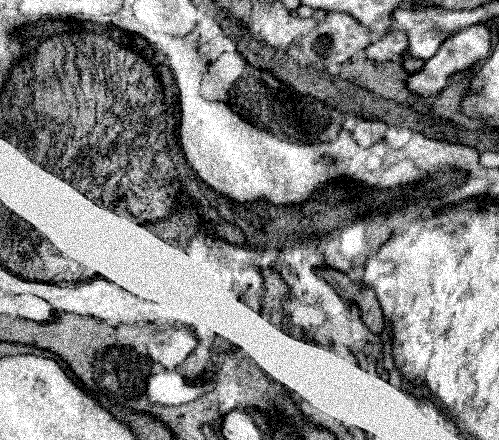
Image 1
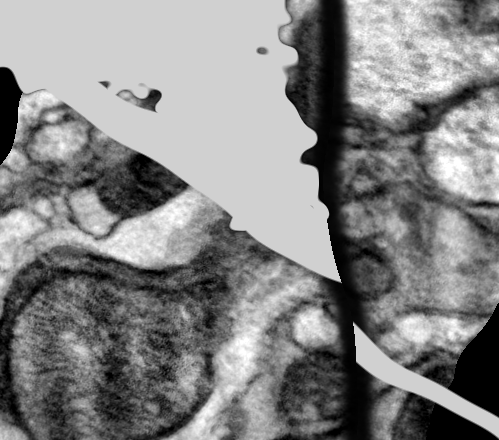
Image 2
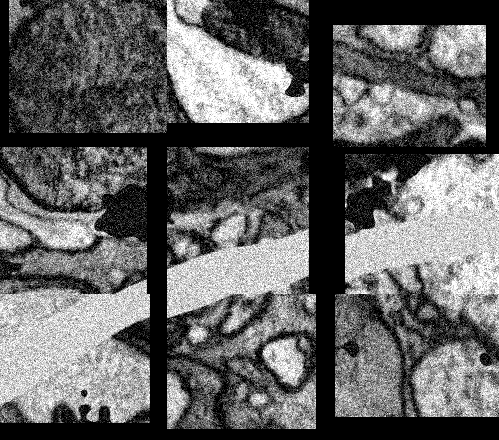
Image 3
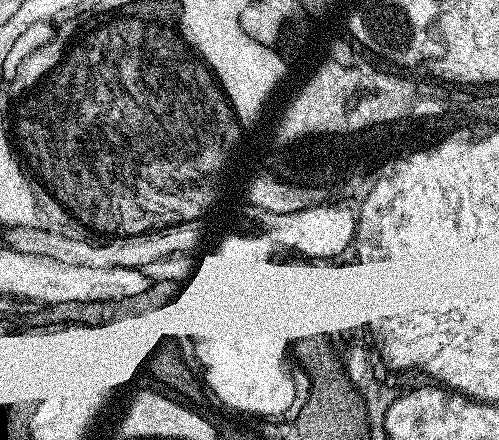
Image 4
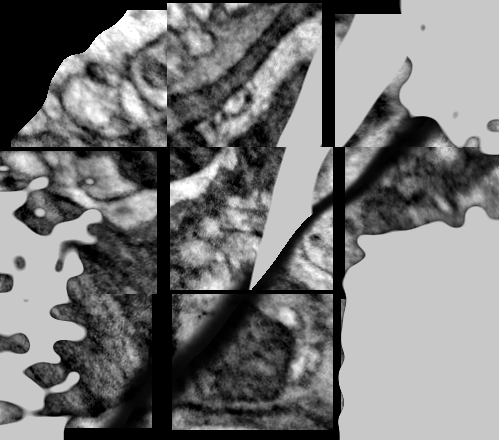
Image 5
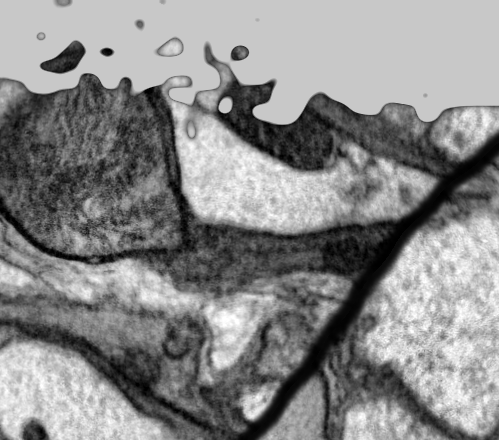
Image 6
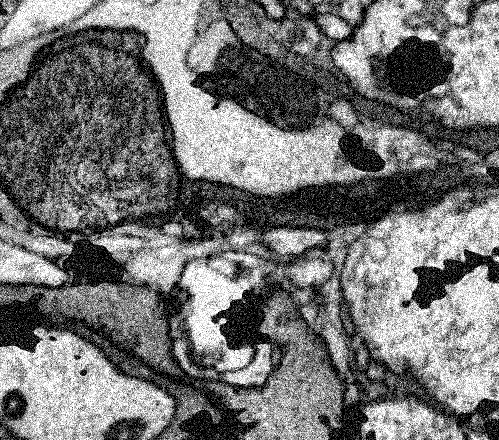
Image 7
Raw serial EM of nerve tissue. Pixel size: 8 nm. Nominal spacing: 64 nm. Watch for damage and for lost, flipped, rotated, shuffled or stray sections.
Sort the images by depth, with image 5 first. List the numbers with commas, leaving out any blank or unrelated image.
5, 2, 1, 3, 6, 7, 4

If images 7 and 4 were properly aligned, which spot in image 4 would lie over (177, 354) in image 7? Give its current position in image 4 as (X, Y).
(206, 382)

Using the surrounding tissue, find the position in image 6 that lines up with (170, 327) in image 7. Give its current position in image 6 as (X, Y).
(182, 363)

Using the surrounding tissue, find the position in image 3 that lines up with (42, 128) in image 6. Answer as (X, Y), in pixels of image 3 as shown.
(56, 45)

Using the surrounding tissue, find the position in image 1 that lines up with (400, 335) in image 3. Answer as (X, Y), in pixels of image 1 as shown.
(342, 438)

